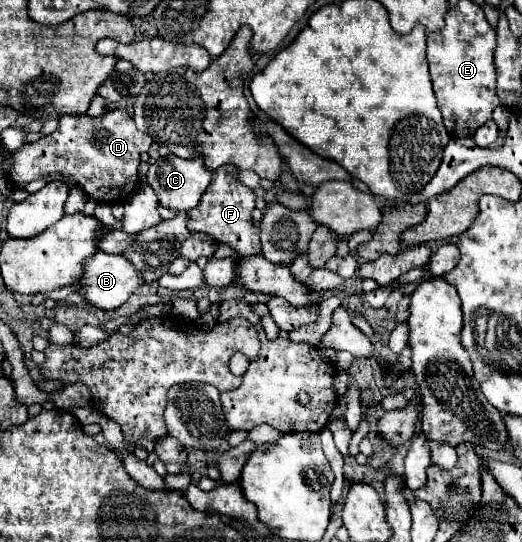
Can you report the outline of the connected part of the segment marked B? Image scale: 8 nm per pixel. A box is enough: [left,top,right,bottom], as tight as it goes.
[82,252,142,310]

